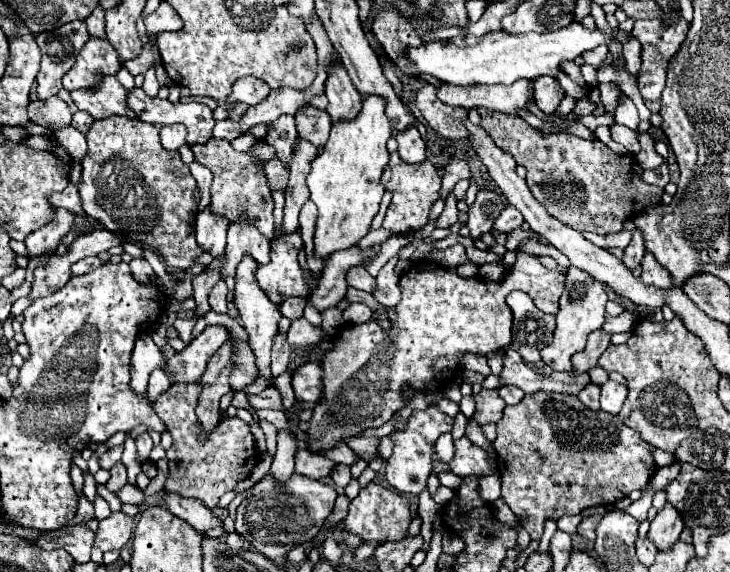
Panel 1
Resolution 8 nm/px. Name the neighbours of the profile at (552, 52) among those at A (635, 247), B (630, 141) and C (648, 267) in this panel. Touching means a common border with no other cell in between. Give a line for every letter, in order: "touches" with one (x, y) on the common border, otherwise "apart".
A: apart
B: apart
C: apart

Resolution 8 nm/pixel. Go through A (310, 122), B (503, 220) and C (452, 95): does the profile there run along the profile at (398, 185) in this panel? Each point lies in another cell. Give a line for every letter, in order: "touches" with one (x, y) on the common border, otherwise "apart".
A: apart
B: apart
C: apart

